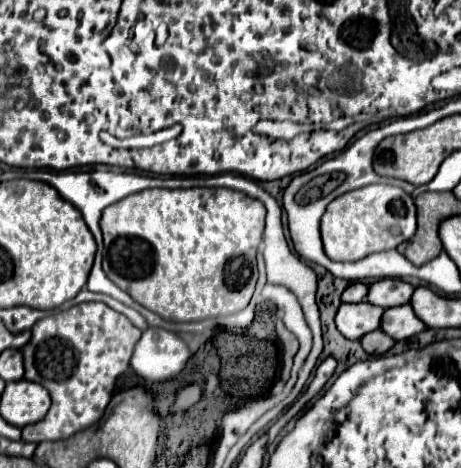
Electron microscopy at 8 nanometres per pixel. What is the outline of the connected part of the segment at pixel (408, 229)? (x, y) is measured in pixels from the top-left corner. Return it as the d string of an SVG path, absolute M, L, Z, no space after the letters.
M370 184L366 188L346 192L334 198L334 202L328 204L322 216L324 252L330 260L338 260L338 262L356 262L356 260L366 258L368 254L396 248L398 244L406 242L414 232L416 232L416 206L414 206L412 196L406 194L402 188L388 186L388 184Z

